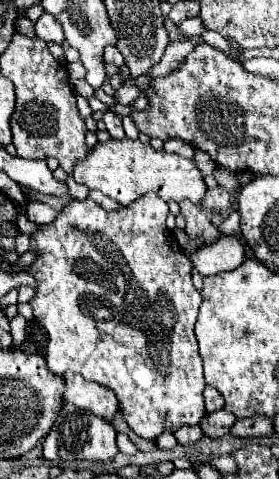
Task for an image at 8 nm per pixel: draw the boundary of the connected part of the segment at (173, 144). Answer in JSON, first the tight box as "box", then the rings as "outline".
{"box":[164,140,196,160],"outline":[[[168,140],[168,142],[164,142],[164,150],[166,152],[174,152],[178,156],[184,156],[188,160],[192,160],[194,158],[194,152],[196,152],[196,148],[192,144],[182,142],[182,140]]]}

